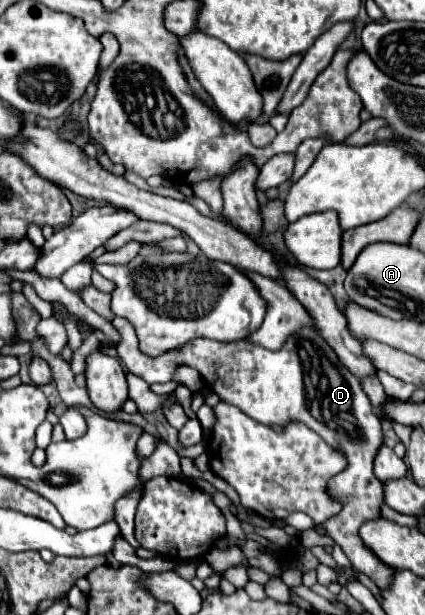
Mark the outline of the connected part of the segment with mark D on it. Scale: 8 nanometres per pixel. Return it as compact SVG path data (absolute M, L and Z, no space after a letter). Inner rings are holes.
M118 316L112 320L112 324L122 334L122 342L116 346L116 350L124 368L144 378L148 384L170 382L178 364L192 366L202 374L208 388L212 388L224 402L238 406L254 420L262 424L282 426L288 422L304 422L308 428L320 434L320 438L324 438L328 446L340 450L346 456L348 466L342 470L342 474L336 474L328 482L328 496L340 502L342 510L338 516L322 522L320 528L326 532L326 536L332 538L334 544L342 548L354 570L366 574L380 590L388 590L394 570L388 564L380 562L376 554L372 554L372 550L364 546L358 534L364 522L382 516L380 508L384 504L384 484L374 476L374 458L384 444L382 426L372 412L362 384L342 366L336 352L318 332L302 330L300 334L288 338L288 342L276 352L260 348L246 340L224 344L208 338L194 338L180 350L148 358L140 352L138 338L126 318Z

